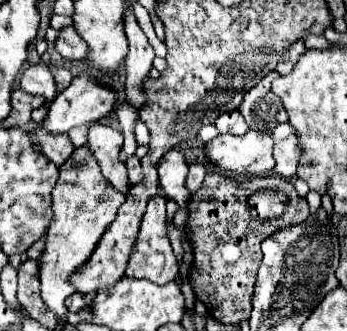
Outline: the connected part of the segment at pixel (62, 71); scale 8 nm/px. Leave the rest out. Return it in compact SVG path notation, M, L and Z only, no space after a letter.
M50 64L50 72L54 74L54 80L56 80L58 92L62 92L62 90L72 82L72 74L70 74L68 68L62 68L62 66L54 66L54 64Z

